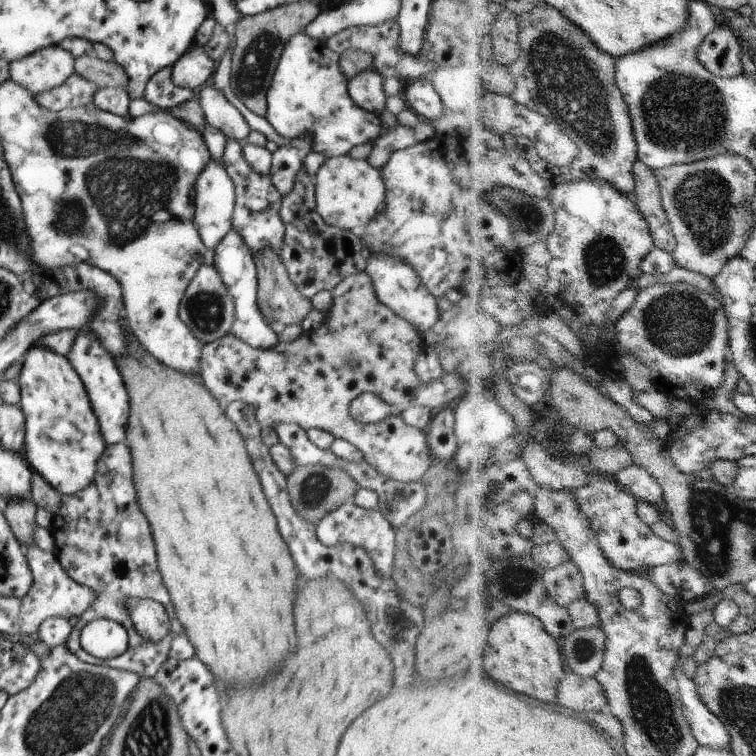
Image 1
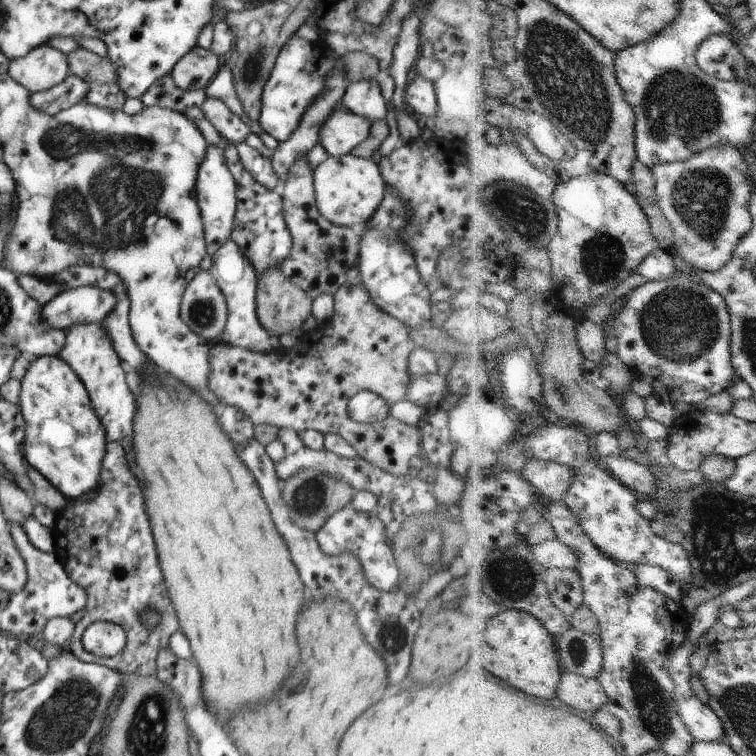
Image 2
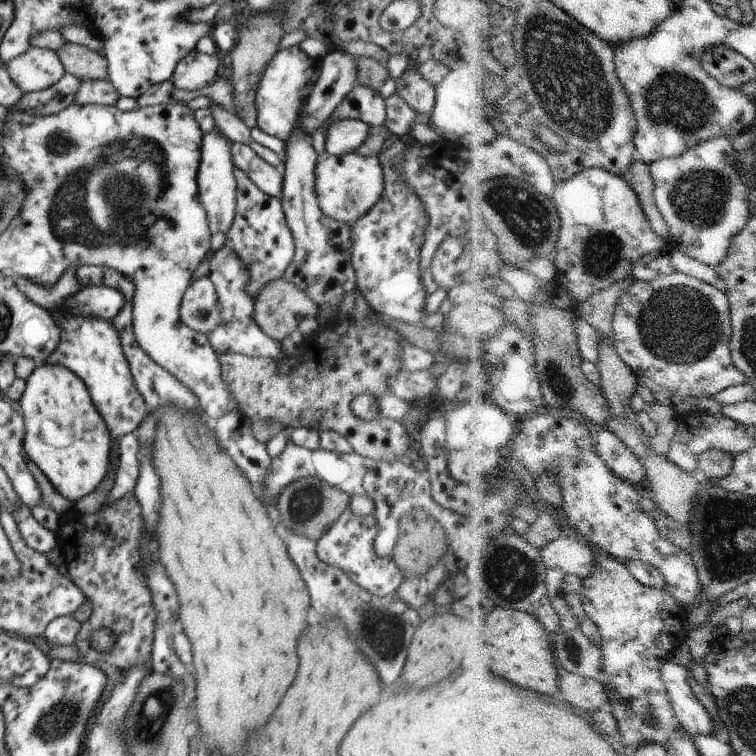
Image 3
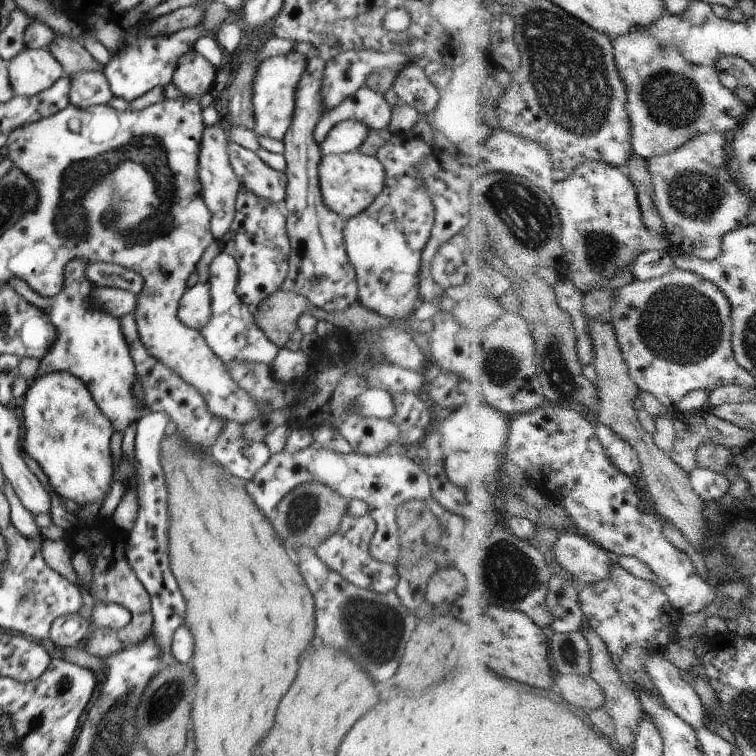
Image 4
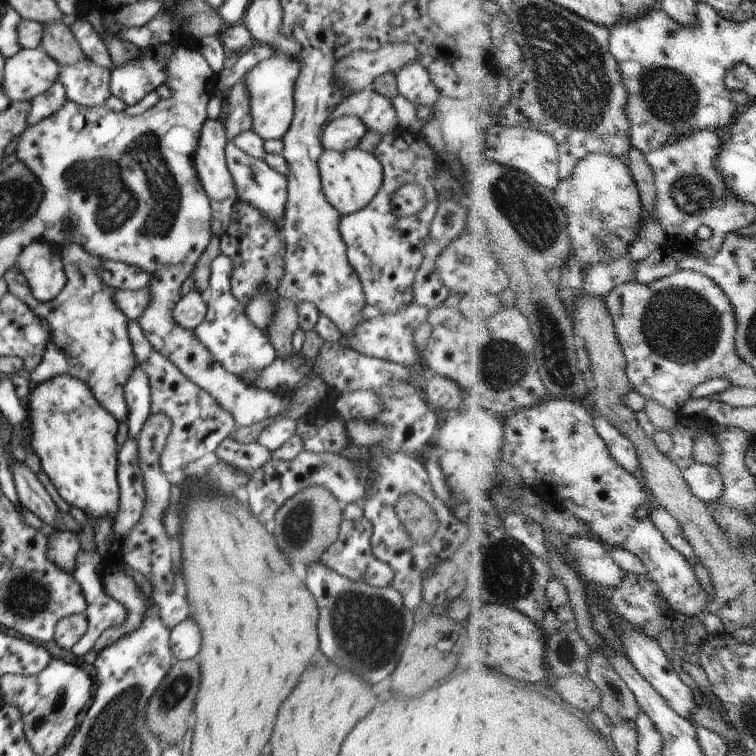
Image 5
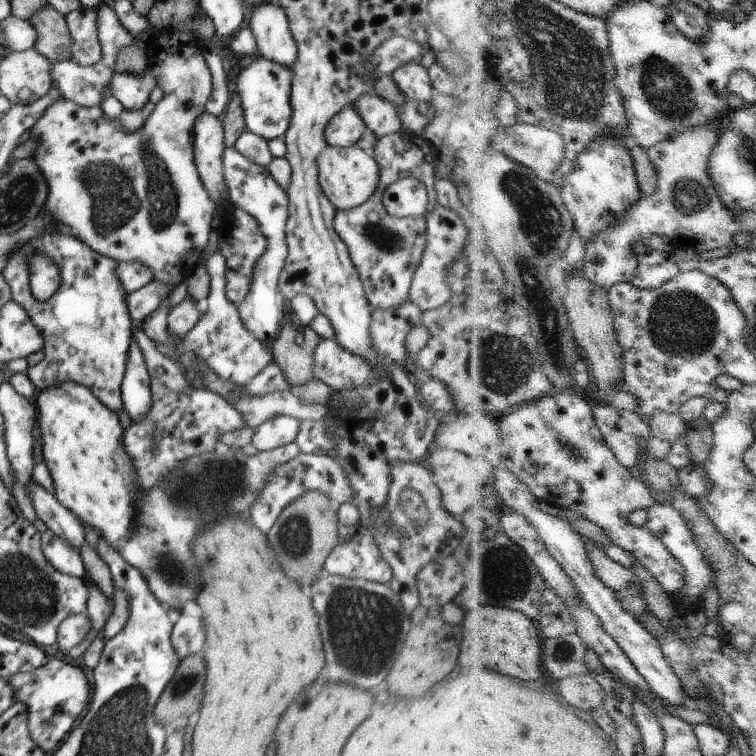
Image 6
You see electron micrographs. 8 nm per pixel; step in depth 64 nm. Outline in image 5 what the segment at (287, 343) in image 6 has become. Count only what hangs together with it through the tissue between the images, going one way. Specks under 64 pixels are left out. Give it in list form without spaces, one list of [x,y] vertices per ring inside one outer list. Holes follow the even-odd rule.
[[[278,296],[274,320],[265,331],[277,356],[284,358],[284,356],[297,354],[292,348],[292,336],[297,328],[299,328],[298,301]]]

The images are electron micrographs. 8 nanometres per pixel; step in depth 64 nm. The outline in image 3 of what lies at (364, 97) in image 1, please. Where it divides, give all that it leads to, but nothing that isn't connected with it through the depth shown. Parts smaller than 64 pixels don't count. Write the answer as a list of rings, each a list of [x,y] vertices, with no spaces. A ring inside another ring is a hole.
[[[356,84],[350,94],[340,102],[330,116],[330,120],[324,124],[324,128],[316,130],[311,136],[312,148],[318,154],[318,161],[328,156],[325,149],[326,130],[332,122],[342,120],[342,118],[354,118],[366,122],[371,126],[382,126],[387,119],[386,101],[382,98],[379,91]]]

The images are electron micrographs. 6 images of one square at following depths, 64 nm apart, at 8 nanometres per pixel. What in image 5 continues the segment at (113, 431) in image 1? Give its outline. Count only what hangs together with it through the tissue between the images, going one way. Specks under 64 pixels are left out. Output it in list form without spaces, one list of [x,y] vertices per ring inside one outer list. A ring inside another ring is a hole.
[[[70,242],[62,244],[58,254],[62,258],[65,285],[50,302],[38,302],[32,296],[26,278],[18,270],[8,270],[3,276],[10,294],[22,300],[40,320],[46,320],[50,328],[50,342],[42,354],[42,362],[27,377],[34,387],[64,374],[78,378],[89,386],[98,404],[110,412],[116,422],[127,422],[124,386],[137,363],[128,336],[129,318],[122,314],[114,302],[115,288],[106,286],[98,276],[103,260]]]

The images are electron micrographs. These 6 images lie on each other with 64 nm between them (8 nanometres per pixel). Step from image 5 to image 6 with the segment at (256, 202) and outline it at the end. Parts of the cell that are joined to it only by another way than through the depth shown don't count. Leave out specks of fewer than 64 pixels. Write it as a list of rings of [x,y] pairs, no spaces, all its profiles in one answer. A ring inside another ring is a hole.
[[[225,146],[222,162],[230,205],[233,208],[240,208],[240,210],[244,210],[244,212],[248,212],[250,216],[253,216],[258,222],[260,230],[264,232],[266,240],[268,240],[266,252],[258,258],[258,262],[254,266],[250,292],[237,306],[240,318],[242,318],[242,324],[246,326],[246,330],[252,332],[262,344],[266,344],[268,348],[271,348],[274,338],[278,338],[278,334],[282,330],[284,316],[288,312],[287,302],[284,300],[284,296],[280,294],[280,290],[278,290],[278,280],[282,268],[286,264],[286,256],[288,256],[288,244],[286,244],[288,197],[284,188],[272,178],[268,168],[264,168],[264,166],[260,166],[260,164],[246,158],[244,154],[236,150],[235,146]]]

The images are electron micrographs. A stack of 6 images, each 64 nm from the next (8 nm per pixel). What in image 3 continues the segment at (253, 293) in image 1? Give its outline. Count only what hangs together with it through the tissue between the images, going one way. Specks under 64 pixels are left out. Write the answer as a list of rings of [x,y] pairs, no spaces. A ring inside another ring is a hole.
[[[223,246],[217,250],[210,261],[209,278],[214,283],[218,294],[218,306],[220,306],[220,324],[214,332],[207,334],[208,340],[216,354],[226,352],[238,352],[250,358],[274,358],[277,359],[282,351],[283,344],[270,338],[268,334],[256,324],[254,320],[255,299],[246,292],[248,284],[248,270],[244,262],[238,258],[234,250]]]

